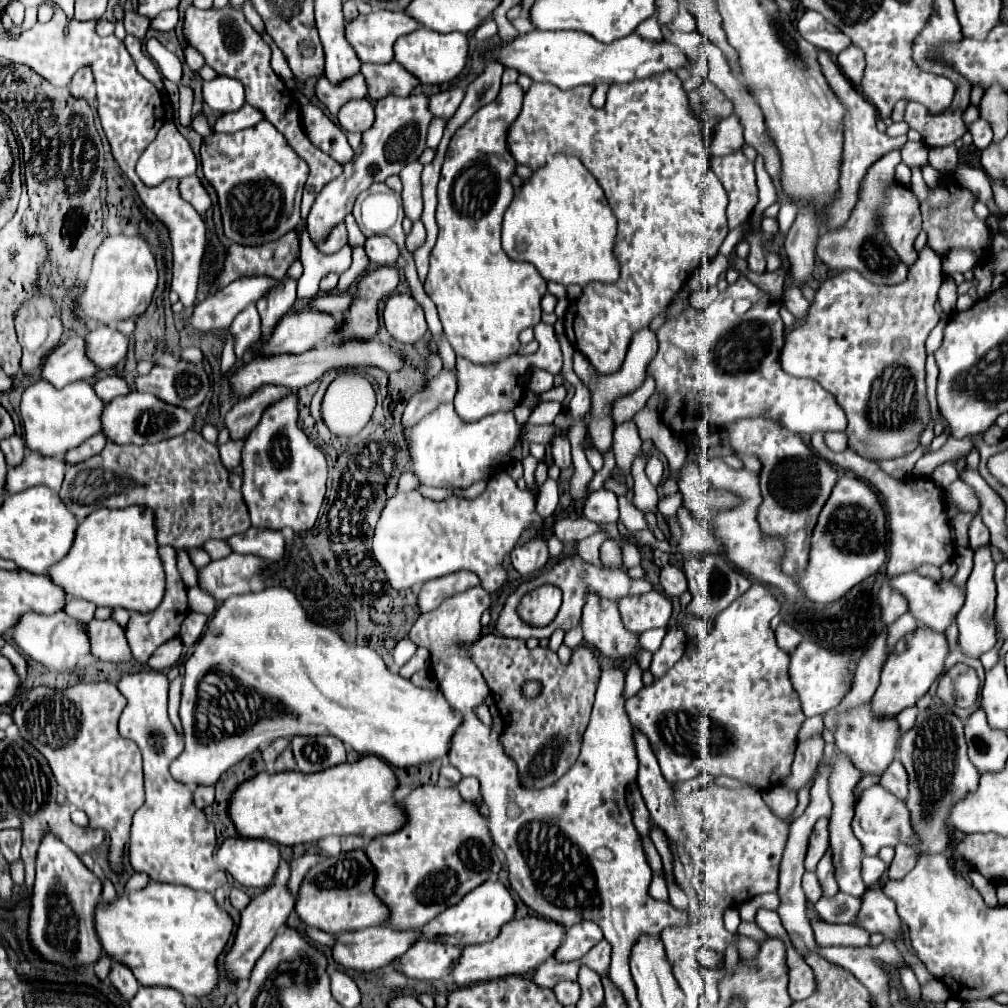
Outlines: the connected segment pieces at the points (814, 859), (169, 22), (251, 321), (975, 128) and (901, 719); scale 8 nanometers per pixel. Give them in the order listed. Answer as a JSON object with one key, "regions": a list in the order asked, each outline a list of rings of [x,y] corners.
{"regions":[[[[820,818],[814,824],[814,830],[810,834],[810,842],[808,842],[808,852],[806,852],[806,860],[804,866],[806,870],[814,872],[816,864],[820,862],[820,858],[826,854],[828,850],[828,818]]],[[[164,10],[164,12],[160,12],[156,18],[152,18],[152,22],[150,22],[150,30],[170,32],[170,30],[176,28],[178,22],[180,22],[178,10]]],[[[248,306],[242,314],[236,316],[230,332],[236,336],[236,356],[242,358],[246,348],[260,338],[260,318],[256,306]]],[[[976,120],[976,122],[972,122],[970,124],[970,134],[972,134],[972,138],[974,138],[974,144],[976,144],[976,148],[986,148],[990,142],[992,142],[992,128],[990,128],[990,124],[986,122],[986,120]]],[[[910,706],[906,710],[902,710],[902,714],[898,714],[898,724],[900,724],[900,730],[906,732],[914,726],[914,720],[916,720],[916,714],[918,714],[918,708],[916,706]]]]}

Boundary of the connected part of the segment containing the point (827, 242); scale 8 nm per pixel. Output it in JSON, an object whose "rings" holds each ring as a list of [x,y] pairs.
{"rings":[[[892,150],[884,158],[880,158],[862,180],[862,194],[856,202],[850,220],[836,232],[824,232],[816,246],[816,256],[830,268],[838,270],[858,270],[866,280],[874,284],[900,284],[908,276],[908,266],[902,266],[896,252],[886,244],[882,230],[878,230],[874,208],[882,200],[882,190],[888,184],[894,184],[894,168],[900,164],[900,152]]]}

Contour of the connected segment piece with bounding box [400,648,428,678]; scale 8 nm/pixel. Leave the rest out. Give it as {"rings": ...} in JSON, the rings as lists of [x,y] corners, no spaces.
{"rings":[[[418,648],[416,654],[400,668],[400,676],[402,678],[410,678],[414,672],[426,668],[426,664],[428,664],[428,650],[426,648]]]}

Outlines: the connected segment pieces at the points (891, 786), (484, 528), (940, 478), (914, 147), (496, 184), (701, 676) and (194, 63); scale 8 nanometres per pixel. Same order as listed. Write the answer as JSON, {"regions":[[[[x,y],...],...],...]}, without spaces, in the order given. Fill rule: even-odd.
{"regions":[[[[894,760],[894,762],[888,766],[888,770],[882,774],[880,784],[886,786],[892,794],[896,794],[898,798],[904,800],[904,798],[908,796],[908,774],[906,774],[902,762]]],[[[500,472],[500,478],[490,478],[486,490],[476,498],[450,496],[432,502],[422,498],[418,490],[396,494],[382,510],[374,530],[372,550],[396,590],[422,586],[450,572],[472,570],[480,576],[484,590],[496,592],[506,582],[502,560],[516,546],[528,524],[542,528],[542,518],[534,510],[532,494],[520,490],[506,472]]],[[[944,462],[944,464],[940,464],[932,472],[932,480],[938,482],[938,484],[942,484],[942,488],[946,488],[948,484],[952,484],[956,478],[958,478],[958,470],[956,470],[954,462]]],[[[906,142],[900,152],[908,168],[924,168],[928,164],[928,146],[924,142]]],[[[518,84],[502,86],[498,98],[488,106],[480,108],[464,126],[460,126],[450,138],[442,174],[438,182],[438,240],[430,252],[430,272],[424,284],[426,294],[438,306],[438,314],[448,336],[448,342],[458,356],[472,362],[498,362],[520,348],[518,334],[540,322],[540,298],[546,294],[546,280],[526,262],[514,262],[506,256],[500,246],[502,216],[514,196],[510,176],[514,174],[516,160],[506,150],[506,130],[522,110],[524,92]]],[[[754,582],[754,584],[752,584],[752,586],[750,586],[750,590],[746,590],[746,594],[742,594],[742,596],[740,596],[740,598],[738,598],[738,600],[734,600],[734,602],[732,602],[732,604],[730,604],[730,606],[728,606],[728,608],[726,608],[726,610],[722,610],[722,614],[718,614],[718,618],[714,618],[714,626],[712,626],[712,631],[711,631],[711,632],[710,632],[710,633],[709,633],[709,635],[708,635],[708,638],[707,638],[707,639],[705,639],[705,640],[706,640],[706,641],[708,641],[708,642],[707,642],[707,643],[708,643],[708,644],[709,644],[709,646],[710,646],[710,648],[711,648],[711,652],[710,652],[710,653],[695,653],[695,648],[694,648],[694,652],[693,652],[693,651],[692,651],[692,652],[690,652],[690,649],[689,649],[689,646],[687,646],[687,648],[686,648],[686,650],[685,650],[685,654],[684,654],[684,656],[682,656],[682,658],[680,658],[680,660],[678,660],[678,662],[676,662],[676,664],[674,664],[674,666],[672,666],[672,668],[670,668],[670,670],[668,670],[668,672],[666,672],[666,676],[664,676],[664,678],[660,678],[660,680],[654,680],[654,682],[652,682],[652,684],[650,684],[650,686],[646,686],[646,688],[642,688],[642,690],[640,690],[640,692],[638,692],[638,694],[636,694],[636,696],[632,696],[632,698],[630,698],[630,700],[628,700],[628,702],[626,702],[626,714],[628,714],[628,718],[630,718],[630,722],[632,722],[632,724],[634,724],[634,726],[636,726],[636,728],[638,728],[638,730],[642,730],[642,732],[644,732],[644,734],[646,734],[646,736],[648,736],[648,740],[650,740],[650,744],[652,744],[652,750],[654,750],[654,754],[656,754],[656,758],[658,758],[658,764],[660,764],[660,768],[662,768],[662,774],[664,774],[664,778],[666,778],[666,782],[670,782],[670,784],[672,784],[672,782],[686,782],[686,780],[692,780],[692,778],[696,778],[696,776],[700,776],[700,774],[704,774],[704,772],[708,772],[708,774],[712,774],[712,776],[730,776],[730,778],[734,778],[734,780],[738,780],[738,782],[742,782],[742,784],[746,784],[746,786],[752,786],[752,788],[756,788],[756,790],[768,790],[768,788],[772,788],[772,786],[778,786],[778,784],[782,784],[782,778],[786,778],[786,774],[790,774],[790,764],[792,764],[792,760],[794,760],[794,750],[796,750],[796,744],[798,744],[798,740],[796,740],[796,738],[798,738],[798,732],[800,732],[800,728],[802,728],[802,724],[804,724],[804,720],[806,720],[806,716],[804,716],[804,712],[802,712],[802,708],[800,708],[800,700],[798,700],[798,694],[796,694],[796,690],[794,690],[794,688],[792,688],[792,682],[790,682],[790,676],[788,676],[788,664],[790,664],[790,656],[788,656],[788,654],[786,654],[786,652],[784,652],[784,650],[780,650],[780,648],[778,648],[778,644],[776,644],[776,638],[774,638],[774,632],[772,632],[772,628],[770,628],[770,620],[772,620],[772,618],[774,618],[774,616],[776,616],[776,614],[778,614],[778,612],[780,612],[780,604],[778,604],[778,600],[776,600],[776,598],[774,598],[774,596],[772,596],[772,594],[770,594],[770,590],[768,590],[768,588],[766,588],[766,586],[764,586],[764,584],[760,584],[760,582]]],[[[186,46],[186,64],[196,72],[200,66],[204,66],[204,58],[194,50],[194,48],[190,48],[190,46]]]]}

